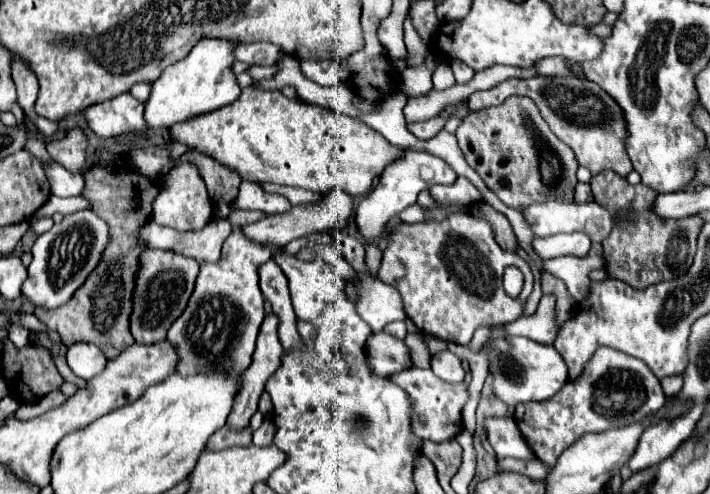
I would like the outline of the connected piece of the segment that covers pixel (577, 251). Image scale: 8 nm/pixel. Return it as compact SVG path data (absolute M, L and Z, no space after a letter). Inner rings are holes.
M560 233L544 239L534 239L532 247L542 259L552 259L560 255L584 257L590 251L590 239L584 233L570 233L570 235Z

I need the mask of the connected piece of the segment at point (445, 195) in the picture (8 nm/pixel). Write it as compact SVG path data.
M458 177L452 185L434 185L430 195L442 205L474 205L484 201L482 193L466 177Z

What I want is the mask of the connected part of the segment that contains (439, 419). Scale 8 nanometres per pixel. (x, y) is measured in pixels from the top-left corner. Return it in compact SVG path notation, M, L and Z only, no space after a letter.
M404 369L396 375L390 377L390 381L396 381L396 385L400 385L400 389L404 389L408 393L408 397L412 397L414 405L412 405L412 433L416 433L416 437L422 437L422 441L430 439L430 441L448 441L452 437L456 437L462 431L462 409L468 401L468 387L466 383L462 385L462 391L458 393L458 383L444 383L440 381L432 369Z

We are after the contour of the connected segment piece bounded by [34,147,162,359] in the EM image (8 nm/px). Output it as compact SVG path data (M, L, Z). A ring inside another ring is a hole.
M96 147L96 161L84 173L84 189L80 195L90 201L90 209L98 213L98 217L104 217L110 227L110 241L108 249L104 249L104 261L96 265L96 269L88 275L88 281L84 281L84 285L66 305L54 311L34 311L34 315L50 331L60 335L64 345L78 341L94 343L100 347L106 359L114 359L122 353L122 349L134 343L134 337L128 329L132 315L132 289L136 283L136 269L140 269L140 253L146 249L138 233L148 223L152 215L152 201L160 189L162 187L158 179L144 177L132 169L124 155L112 153L106 147Z

